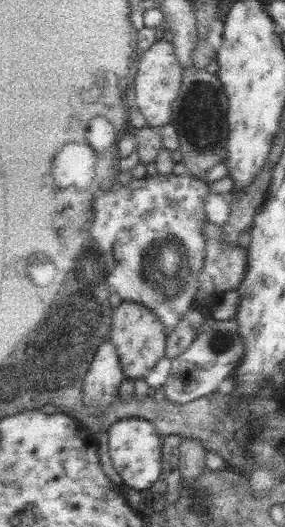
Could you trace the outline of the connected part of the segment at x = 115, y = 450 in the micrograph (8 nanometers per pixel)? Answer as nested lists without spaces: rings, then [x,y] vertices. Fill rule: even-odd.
[[[140,416],[126,417],[116,421],[108,431],[109,455],[123,484],[145,491],[163,477],[161,448],[164,437],[156,430],[152,421]]]

